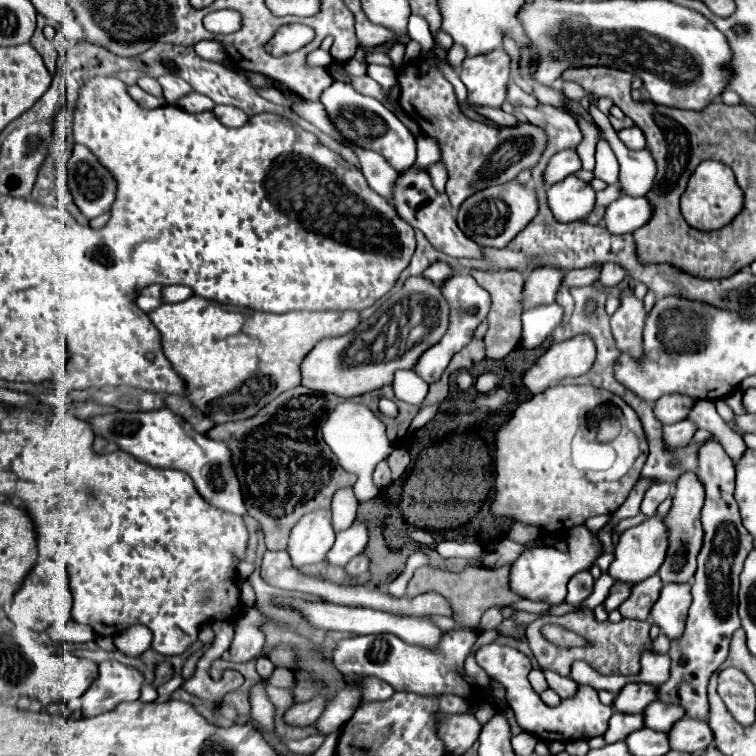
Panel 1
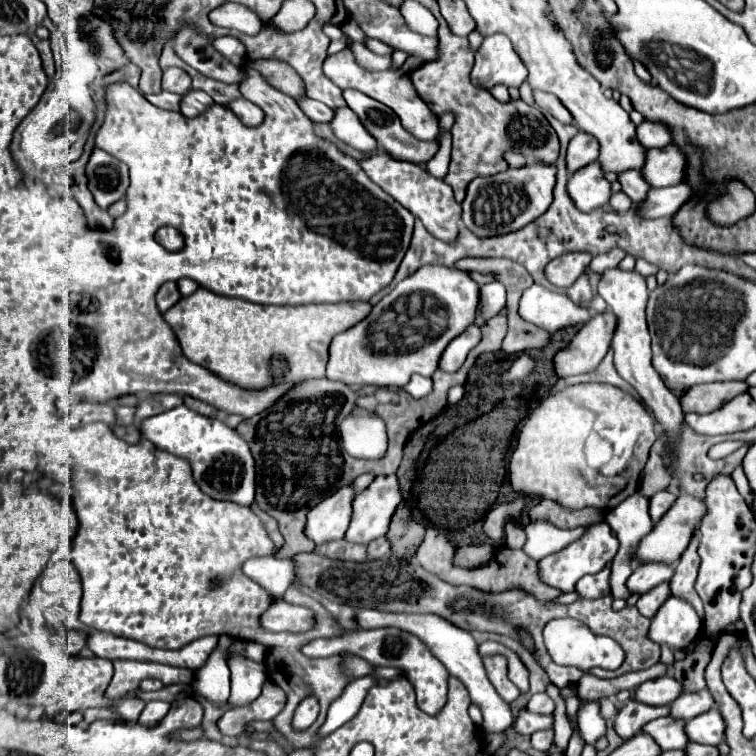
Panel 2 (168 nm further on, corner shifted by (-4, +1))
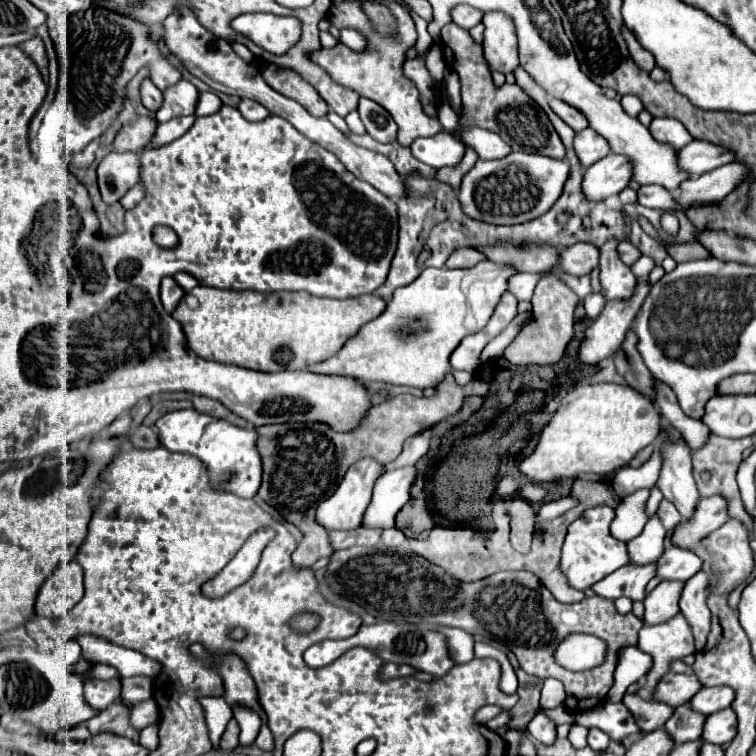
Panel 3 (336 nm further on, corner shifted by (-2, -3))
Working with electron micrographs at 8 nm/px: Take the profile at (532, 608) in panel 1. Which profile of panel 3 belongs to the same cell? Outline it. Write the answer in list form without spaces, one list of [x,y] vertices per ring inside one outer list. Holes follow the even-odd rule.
[[[654,564],[648,566],[622,566],[618,572],[610,574],[608,578],[602,578],[598,584],[592,586],[596,596],[616,600],[620,596],[626,596],[630,600],[644,600],[646,596],[646,584],[654,578]]]

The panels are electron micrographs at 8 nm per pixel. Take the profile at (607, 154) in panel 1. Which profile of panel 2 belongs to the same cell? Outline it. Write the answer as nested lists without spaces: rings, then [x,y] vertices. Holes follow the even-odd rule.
[[[640,170],[622,172],[622,174],[618,174],[618,180],[620,180],[620,184],[622,184],[624,194],[628,194],[628,198],[630,198],[634,204],[644,202],[644,198],[646,198],[648,192],[652,190],[652,188],[648,186],[648,182],[644,180],[644,176],[642,176]]]

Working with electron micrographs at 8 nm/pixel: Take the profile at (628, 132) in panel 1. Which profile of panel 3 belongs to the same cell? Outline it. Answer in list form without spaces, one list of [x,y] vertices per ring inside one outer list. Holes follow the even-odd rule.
[[[654,118],[648,130],[656,142],[670,144],[672,148],[682,148],[692,140],[688,130],[682,126],[682,122],[674,118]]]

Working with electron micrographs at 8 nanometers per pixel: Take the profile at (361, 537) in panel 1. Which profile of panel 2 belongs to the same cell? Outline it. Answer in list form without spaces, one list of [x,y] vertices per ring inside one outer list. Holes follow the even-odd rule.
[[[396,474],[376,476],[376,480],[356,496],[354,514],[346,532],[348,542],[368,544],[388,532],[390,518],[402,502],[402,488]]]

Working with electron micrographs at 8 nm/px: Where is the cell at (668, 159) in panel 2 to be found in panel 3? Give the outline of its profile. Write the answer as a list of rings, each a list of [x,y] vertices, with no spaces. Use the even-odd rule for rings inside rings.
[[[690,142],[688,146],[680,148],[678,152],[678,170],[686,172],[688,176],[696,178],[704,172],[710,172],[722,164],[734,162],[734,154],[726,154],[726,150],[718,150],[718,146],[708,142]]]

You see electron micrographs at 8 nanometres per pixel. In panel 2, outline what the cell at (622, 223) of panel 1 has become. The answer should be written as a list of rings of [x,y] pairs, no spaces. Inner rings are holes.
[[[686,182],[668,188],[654,188],[648,194],[648,200],[640,204],[640,214],[644,214],[646,218],[672,216],[676,214],[676,210],[680,210],[682,202],[688,202],[690,196],[692,188]]]

